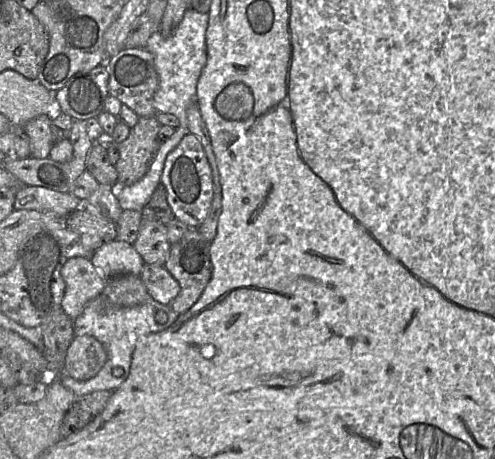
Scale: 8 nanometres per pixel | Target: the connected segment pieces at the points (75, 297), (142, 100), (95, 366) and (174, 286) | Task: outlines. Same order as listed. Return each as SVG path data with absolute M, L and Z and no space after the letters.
M87 257L68 259L61 268L61 276L65 282L61 307L74 320L88 302L102 294L105 278Z
M145 48L123 49L115 56L108 58L105 65L109 75L109 95L133 110L138 117L151 117L161 113L152 106L152 98L159 87L159 76L149 51Z
M90 335L75 336L68 347L63 372L78 381L93 378L107 361L101 342Z
M144 263L140 278L152 298L161 304L170 304L180 292L178 281L164 265Z

